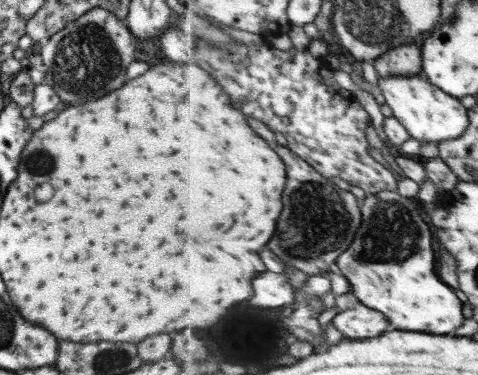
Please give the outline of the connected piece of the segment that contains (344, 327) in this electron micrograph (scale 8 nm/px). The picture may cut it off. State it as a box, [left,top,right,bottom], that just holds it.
[331,302,389,340]

